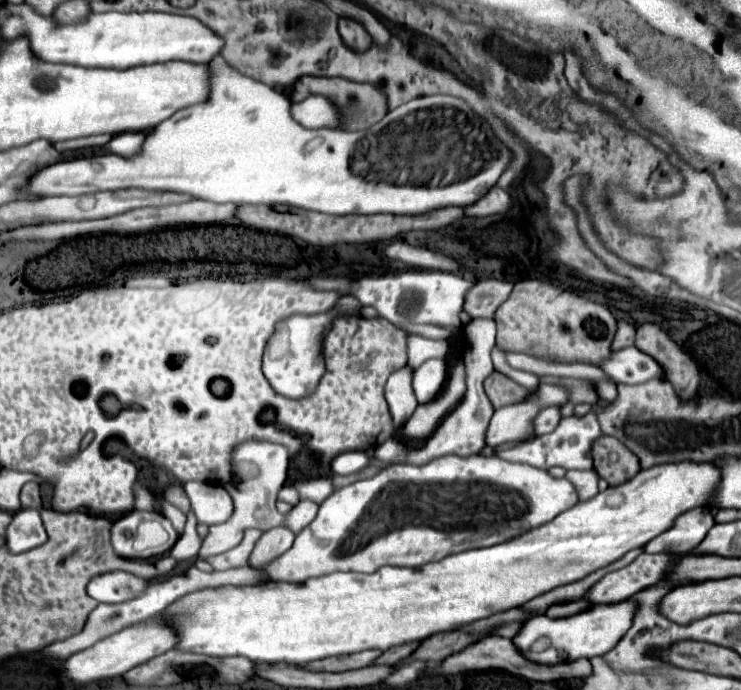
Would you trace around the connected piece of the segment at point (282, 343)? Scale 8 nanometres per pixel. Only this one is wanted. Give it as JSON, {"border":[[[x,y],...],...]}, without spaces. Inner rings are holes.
{"border":[[[316,314],[316,316],[290,316],[282,320],[266,344],[264,350],[264,376],[272,384],[278,394],[288,398],[302,398],[308,396],[318,380],[324,374],[324,358],[322,358],[322,336],[330,326],[330,314]]]}

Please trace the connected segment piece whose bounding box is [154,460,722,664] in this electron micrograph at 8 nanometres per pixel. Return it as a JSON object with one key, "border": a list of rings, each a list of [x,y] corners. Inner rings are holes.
{"border":[[[682,460],[682,462],[666,462],[666,464],[658,464],[658,466],[652,466],[652,468],[646,468],[646,470],[640,470],[632,480],[626,480],[624,484],[620,486],[610,486],[606,488],[604,492],[598,492],[594,498],[586,500],[586,502],[578,502],[576,506],[572,506],[570,510],[564,510],[562,514],[558,514],[552,522],[544,524],[544,526],[538,526],[518,538],[512,538],[512,540],[506,540],[502,544],[494,544],[494,546],[488,546],[488,548],[478,548],[478,550],[466,550],[466,552],[460,552],[460,554],[452,554],[452,556],[446,556],[444,560],[440,562],[432,562],[432,564],[426,564],[422,568],[392,568],[392,566],[384,566],[382,570],[374,572],[374,574],[358,574],[358,572],[334,572],[334,574],[328,574],[328,576],[318,576],[318,578],[310,578],[306,582],[300,582],[300,584],[294,584],[294,582],[262,582],[262,584],[256,584],[256,586],[220,586],[220,588],[206,588],[206,590],[196,590],[196,594],[186,594],[186,598],[180,598],[178,602],[172,602],[168,606],[168,610],[164,610],[162,614],[156,614],[154,618],[166,622],[178,642],[176,642],[176,650],[190,650],[194,654],[206,654],[206,656],[244,656],[244,658],[276,658],[276,660],[254,660],[254,662],[290,662],[290,664],[302,664],[302,662],[310,662],[310,660],[320,660],[320,658],[328,658],[328,656],[340,656],[340,654],[354,654],[354,652],[362,652],[362,650],[370,650],[370,648],[378,648],[378,650],[388,650],[392,646],[398,646],[398,644],[408,644],[408,642],[416,642],[416,640],[424,640],[432,634],[438,634],[438,632],[448,632],[448,630],[454,630],[456,626],[462,626],[462,624],[468,624],[468,622],[474,622],[474,620],[480,620],[480,618],[488,618],[496,612],[502,612],[502,610],[508,610],[508,608],[516,608],[516,606],[522,606],[526,602],[530,602],[532,598],[536,598],[538,594],[544,594],[560,584],[568,584],[568,582],[576,582],[584,576],[588,576],[590,572],[598,570],[598,568],[604,568],[608,566],[610,562],[622,558],[626,552],[634,550],[634,548],[642,548],[646,546],[652,538],[656,538],[658,534],[666,532],[674,520],[688,512],[688,510],[694,510],[694,508],[700,508],[700,506],[714,506],[714,494],[716,494],[716,488],[718,488],[718,482],[720,482],[720,468],[714,464],[714,462],[692,462],[692,460]]]}

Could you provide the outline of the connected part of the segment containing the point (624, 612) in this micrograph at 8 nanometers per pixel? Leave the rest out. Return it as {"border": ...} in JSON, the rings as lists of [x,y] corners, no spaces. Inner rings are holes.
{"border":[[[618,602],[618,604],[596,604],[576,616],[552,620],[548,616],[534,616],[518,630],[518,634],[512,638],[514,646],[520,650],[520,654],[532,662],[538,664],[562,664],[562,662],[574,662],[578,658],[594,658],[610,652],[618,640],[628,632],[632,626],[634,616],[634,604],[632,602]],[[542,640],[546,640],[546,646],[538,646]]]}

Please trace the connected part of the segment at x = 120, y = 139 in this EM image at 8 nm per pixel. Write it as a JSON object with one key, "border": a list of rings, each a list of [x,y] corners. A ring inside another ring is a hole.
{"border":[[[122,132],[122,134],[114,136],[104,146],[104,150],[112,152],[112,154],[118,154],[118,156],[124,156],[124,158],[130,158],[130,156],[138,154],[138,150],[142,148],[144,138],[146,138],[144,132]]]}

